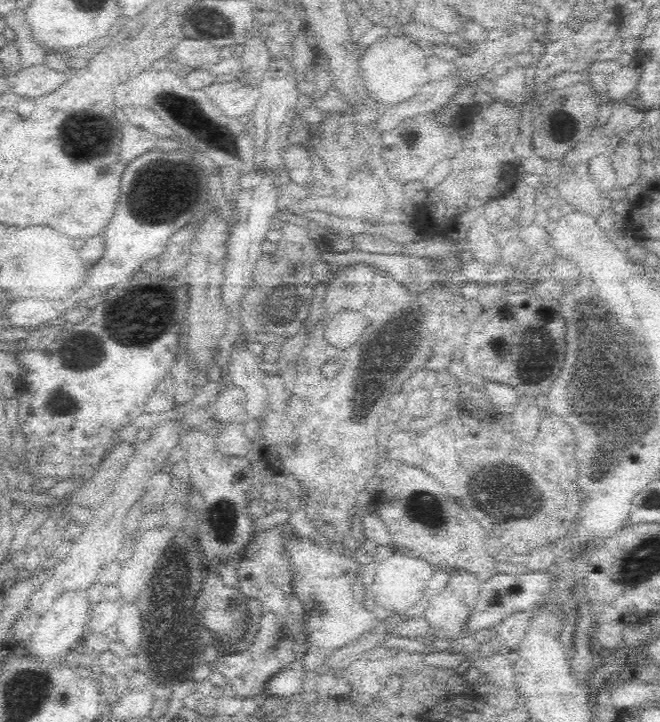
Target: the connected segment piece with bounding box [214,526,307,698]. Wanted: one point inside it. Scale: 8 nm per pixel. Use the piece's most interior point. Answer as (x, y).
(265, 575)

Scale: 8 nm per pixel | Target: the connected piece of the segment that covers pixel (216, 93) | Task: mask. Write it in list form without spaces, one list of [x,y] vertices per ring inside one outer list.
[[[241,80],[236,82],[222,82],[222,84],[210,84],[204,88],[204,92],[212,98],[212,102],[216,106],[220,106],[220,110],[228,116],[242,116],[242,118],[248,118],[244,114],[250,114],[256,106],[256,102],[260,99],[260,89],[258,85],[243,84]]]

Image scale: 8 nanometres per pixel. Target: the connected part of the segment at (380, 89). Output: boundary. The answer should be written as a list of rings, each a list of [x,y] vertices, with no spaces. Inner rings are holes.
[[[386,36],[374,46],[370,46],[360,56],[359,72],[372,100],[388,104],[400,104],[404,100],[411,100],[412,96],[420,93],[422,85],[428,82],[424,52],[420,52],[420,48],[416,48],[404,36]]]

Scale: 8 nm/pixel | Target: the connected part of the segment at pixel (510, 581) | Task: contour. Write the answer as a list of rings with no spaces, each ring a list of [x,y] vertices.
[[[528,572],[528,574],[520,576],[520,578],[508,576],[506,582],[502,582],[502,574],[494,574],[490,580],[486,580],[484,584],[481,584],[476,604],[473,606],[470,620],[466,624],[466,634],[477,637],[477,635],[485,632],[490,635],[493,626],[497,625],[505,616],[516,612],[516,610],[530,608],[534,602],[540,600],[540,594],[544,594],[549,587],[550,580],[540,572],[536,572],[536,574]]]

